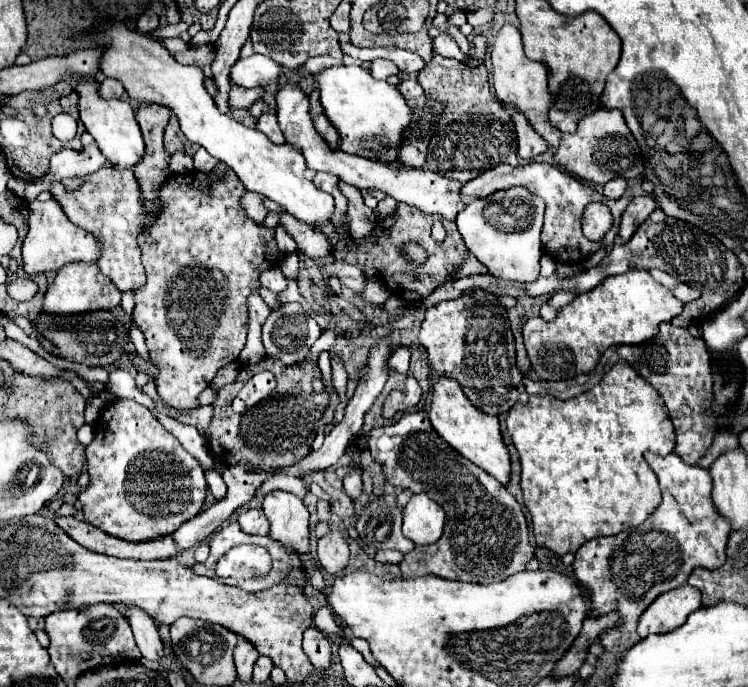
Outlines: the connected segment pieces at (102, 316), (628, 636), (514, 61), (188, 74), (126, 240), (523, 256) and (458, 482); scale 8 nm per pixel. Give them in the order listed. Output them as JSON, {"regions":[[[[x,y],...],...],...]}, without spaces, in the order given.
{"regions":[[[[94,311],[94,313],[80,313],[70,317],[60,315],[44,315],[32,321],[34,329],[46,337],[58,351],[60,359],[84,363],[88,367],[106,367],[118,361],[128,347],[128,329],[114,317],[112,311]]],[[[646,453],[644,459],[652,467],[652,471],[656,473],[658,485],[662,489],[660,507],[642,525],[638,525],[630,531],[622,531],[614,537],[590,539],[588,543],[584,543],[576,551],[576,559],[574,559],[574,565],[572,565],[578,583],[584,589],[588,589],[590,595],[592,595],[594,615],[600,617],[600,615],[606,615],[610,611],[618,611],[622,621],[624,621],[618,629],[610,629],[610,631],[602,633],[602,637],[600,637],[606,651],[610,651],[616,657],[622,657],[624,651],[628,651],[630,647],[634,647],[640,641],[640,637],[636,633],[638,619],[644,613],[644,609],[658,595],[662,595],[666,591],[672,591],[676,587],[682,587],[688,581],[692,569],[696,569],[696,567],[714,571],[714,569],[724,565],[724,561],[726,561],[726,543],[728,543],[728,535],[732,531],[730,521],[726,517],[722,517],[716,511],[714,503],[712,503],[712,479],[710,479],[710,473],[706,469],[702,469],[698,465],[686,465],[674,453],[670,453],[666,457]]],[[[504,25],[500,33],[490,39],[490,55],[492,55],[492,67],[494,67],[496,97],[514,109],[518,107],[518,111],[528,119],[532,129],[540,137],[544,137],[552,147],[558,147],[562,133],[548,121],[548,111],[554,105],[554,97],[548,91],[548,69],[542,63],[530,61],[524,55],[520,31],[514,25]]],[[[108,23],[108,27],[98,33],[98,37],[102,39],[104,47],[100,71],[106,77],[122,81],[130,99],[166,105],[170,111],[174,111],[174,115],[180,119],[180,129],[186,139],[202,145],[212,157],[226,163],[248,191],[266,195],[274,203],[282,205],[290,215],[312,227],[320,227],[330,221],[334,213],[334,199],[304,177],[306,161],[302,153],[290,143],[274,145],[260,131],[244,127],[226,113],[220,113],[202,85],[204,73],[200,67],[180,65],[156,39],[140,31],[130,31],[122,23]]],[[[102,167],[100,171],[92,173],[78,191],[66,193],[64,185],[56,183],[52,187],[52,195],[60,203],[60,207],[66,209],[66,215],[74,225],[92,231],[96,237],[102,239],[102,255],[96,261],[102,273],[108,275],[122,293],[138,291],[140,287],[144,287],[146,271],[140,263],[138,233],[142,225],[154,219],[154,215],[150,215],[142,205],[140,187],[134,179],[134,173],[130,169]]],[[[512,187],[496,191],[484,199],[474,199],[458,213],[456,223],[468,251],[486,265],[494,277],[530,283],[536,281],[540,273],[542,215],[544,201],[540,197],[530,193],[526,187]]],[[[424,411],[408,413],[398,423],[386,425],[386,427],[374,427],[366,435],[368,449],[378,461],[388,477],[388,483],[400,489],[412,489],[414,493],[426,491],[434,501],[438,501],[446,511],[446,531],[442,533],[442,539],[434,545],[426,547],[414,547],[404,561],[400,563],[404,577],[422,577],[422,575],[436,575],[442,579],[452,581],[468,581],[468,583],[496,583],[504,581],[506,577],[520,573],[526,569],[526,563],[534,557],[534,549],[528,541],[528,527],[526,517],[522,513],[520,503],[508,493],[508,489],[498,483],[494,477],[490,477],[486,471],[470,463],[466,457],[462,457],[458,451],[454,451],[430,425],[430,419]]]]}

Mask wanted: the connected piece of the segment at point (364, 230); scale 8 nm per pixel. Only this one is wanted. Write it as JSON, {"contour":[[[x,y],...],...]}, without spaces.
{"contour":[[[339,180],[338,187],[344,191],[344,195],[350,201],[350,205],[348,205],[350,239],[354,241],[354,245],[360,245],[360,243],[364,243],[366,235],[370,235],[370,229],[374,229],[374,221],[376,221],[374,211],[364,205],[360,189],[356,189],[342,180]]]}

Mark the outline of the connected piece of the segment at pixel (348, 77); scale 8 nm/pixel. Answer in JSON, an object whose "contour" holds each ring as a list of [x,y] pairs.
{"contour":[[[342,65],[342,67],[324,69],[316,77],[316,83],[318,83],[318,89],[320,89],[320,101],[322,101],[324,113],[328,115],[332,125],[338,129],[338,133],[340,133],[340,149],[344,153],[360,155],[360,157],[366,157],[370,161],[382,161],[382,163],[388,163],[388,165],[402,167],[402,163],[398,161],[398,151],[400,151],[400,145],[402,145],[404,129],[412,121],[412,109],[404,101],[398,87],[394,87],[394,85],[390,85],[386,81],[376,81],[360,65]]]}

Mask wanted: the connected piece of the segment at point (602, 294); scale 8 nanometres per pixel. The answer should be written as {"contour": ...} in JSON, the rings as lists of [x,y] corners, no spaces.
{"contour":[[[634,269],[630,273],[604,279],[596,289],[592,289],[588,293],[580,293],[570,305],[562,307],[558,317],[550,323],[540,317],[528,319],[524,323],[522,335],[524,335],[524,345],[528,351],[530,363],[532,363],[534,371],[540,375],[540,379],[560,381],[560,379],[574,379],[580,373],[590,373],[598,365],[602,353],[608,347],[640,345],[644,341],[654,339],[654,335],[658,335],[658,325],[670,323],[680,313],[682,313],[682,303],[666,287],[656,283],[648,271]]]}

